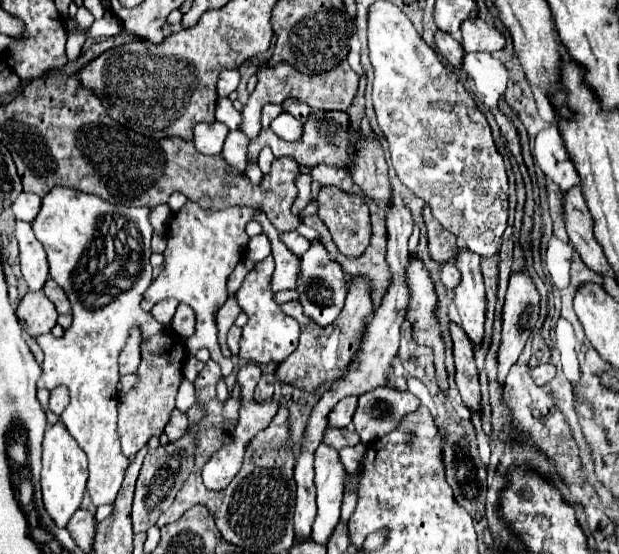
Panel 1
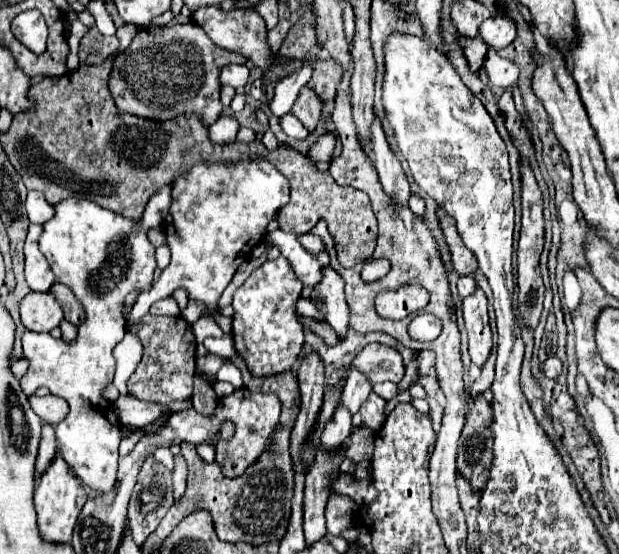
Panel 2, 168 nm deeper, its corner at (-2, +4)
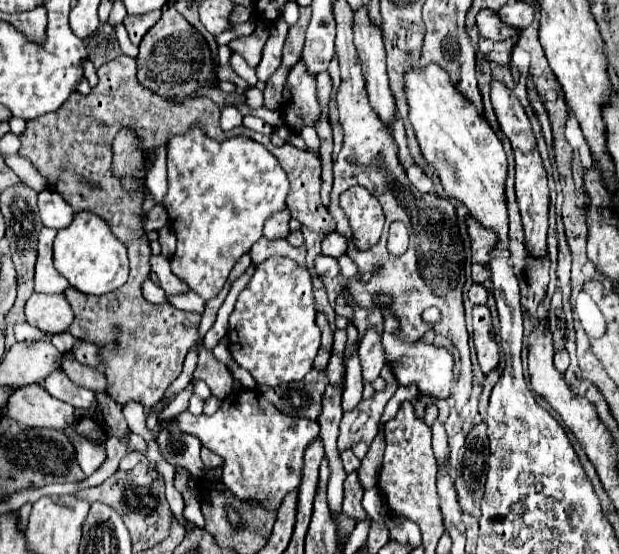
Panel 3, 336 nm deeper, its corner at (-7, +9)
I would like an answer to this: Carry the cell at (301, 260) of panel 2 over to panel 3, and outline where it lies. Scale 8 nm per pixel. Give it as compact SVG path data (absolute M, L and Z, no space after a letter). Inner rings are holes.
M317 255L315 257L315 273L321 277L337 277L339 275L337 261L327 255Z

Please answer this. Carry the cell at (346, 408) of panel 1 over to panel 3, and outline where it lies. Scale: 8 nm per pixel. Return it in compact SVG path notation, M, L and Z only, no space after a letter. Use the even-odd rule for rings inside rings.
M369 329L359 343L359 361L363 369L363 383L373 383L385 365L381 337L373 329Z

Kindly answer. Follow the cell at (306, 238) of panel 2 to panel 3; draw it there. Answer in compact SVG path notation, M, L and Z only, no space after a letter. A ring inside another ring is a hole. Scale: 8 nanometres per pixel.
M337 231L325 235L323 241L321 241L321 251L323 251L323 255L339 257L339 255L345 253L345 249L347 249L347 239L345 239L343 235L339 235Z

